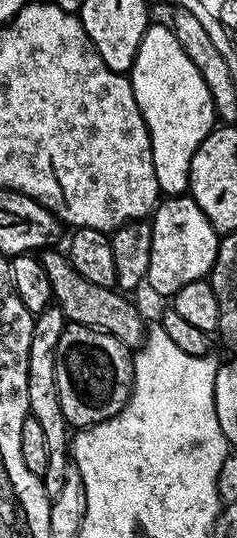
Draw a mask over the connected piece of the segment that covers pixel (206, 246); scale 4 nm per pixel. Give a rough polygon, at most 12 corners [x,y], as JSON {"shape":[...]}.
{"shape":[[190,195],[150,218],[146,288],[167,299],[202,281],[220,234]]}

